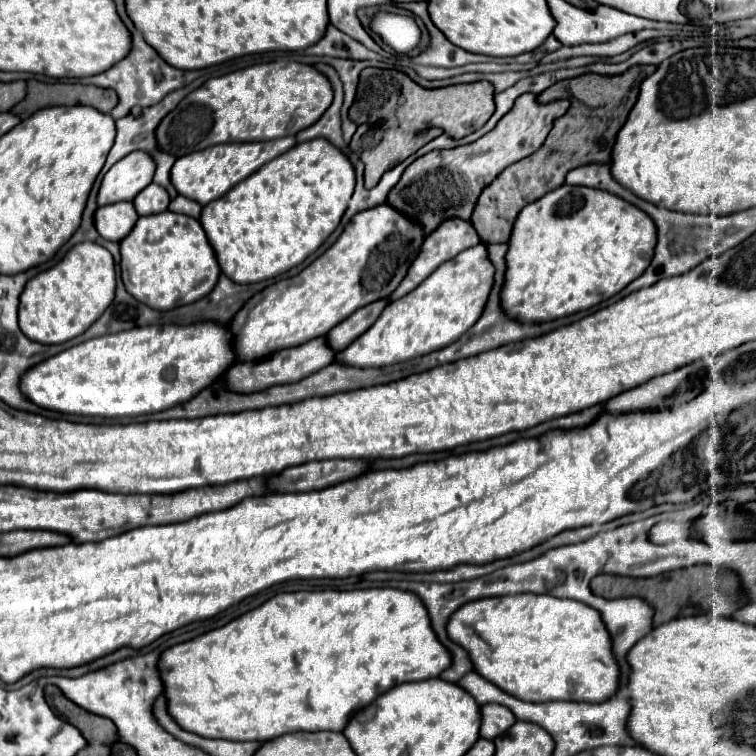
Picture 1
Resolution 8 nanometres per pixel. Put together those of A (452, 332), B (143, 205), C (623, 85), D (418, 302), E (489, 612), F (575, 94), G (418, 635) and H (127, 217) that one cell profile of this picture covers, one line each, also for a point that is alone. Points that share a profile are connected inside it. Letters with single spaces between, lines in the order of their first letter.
A D
B
C F
E
G
H

